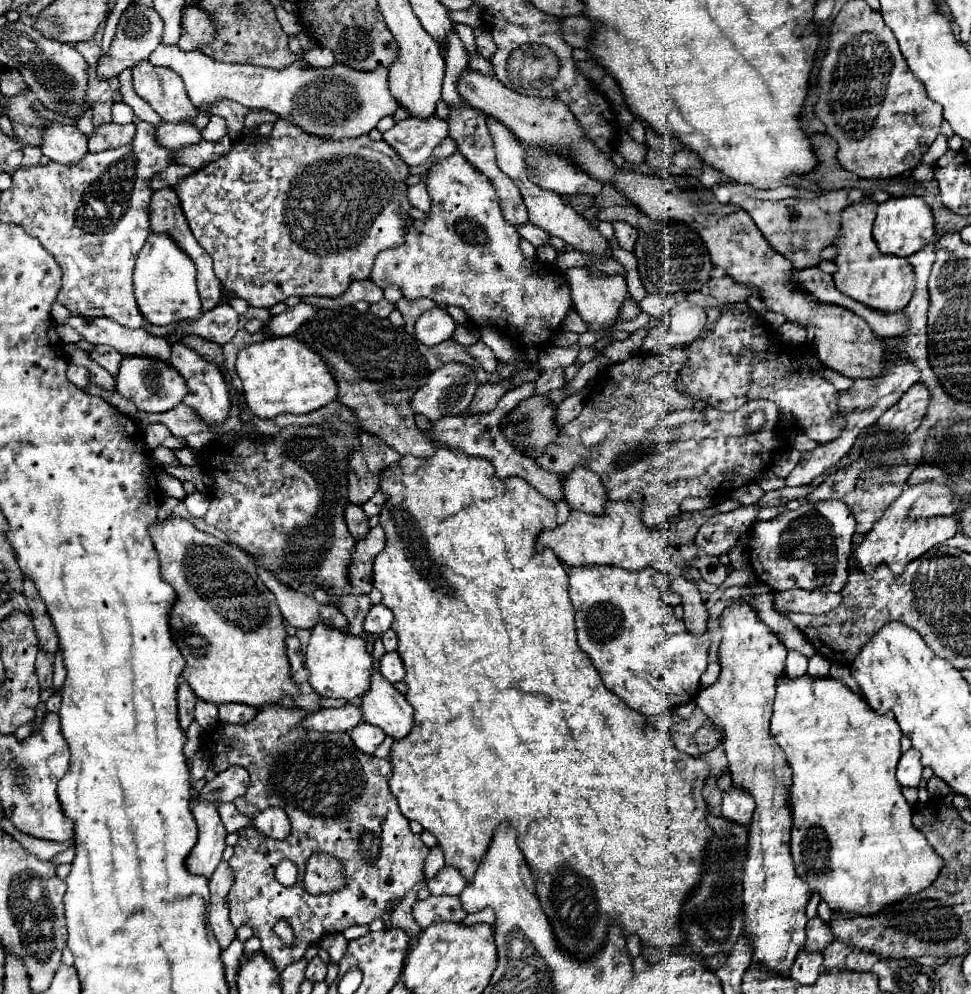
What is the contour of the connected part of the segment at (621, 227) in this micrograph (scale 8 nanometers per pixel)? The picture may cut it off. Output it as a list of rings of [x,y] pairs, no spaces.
[[[616,221],[612,223],[614,225],[614,235],[616,235],[616,241],[622,249],[626,251],[632,251],[634,249],[634,243],[636,243],[636,229],[624,221]]]

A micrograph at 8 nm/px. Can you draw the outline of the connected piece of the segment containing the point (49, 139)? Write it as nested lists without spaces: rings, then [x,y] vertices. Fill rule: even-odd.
[[[56,121],[44,123],[40,151],[50,161],[72,163],[88,153],[88,139],[74,125],[60,125]]]

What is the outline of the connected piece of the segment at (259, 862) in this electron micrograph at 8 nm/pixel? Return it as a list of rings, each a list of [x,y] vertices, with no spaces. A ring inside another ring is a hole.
[[[276,705],[276,707],[262,707],[262,709],[256,713],[256,717],[254,717],[250,723],[246,723],[246,725],[218,723],[214,729],[204,731],[204,733],[202,733],[202,743],[200,743],[200,749],[204,749],[204,751],[210,755],[210,763],[208,763],[208,765],[214,769],[214,773],[220,773],[220,771],[224,771],[224,769],[228,769],[228,767],[234,767],[234,765],[244,767],[244,769],[250,773],[248,791],[246,791],[244,795],[240,795],[240,799],[234,799],[234,801],[232,801],[242,815],[246,815],[246,817],[252,819],[252,817],[256,817],[260,811],[264,811],[264,809],[268,809],[268,807],[280,807],[280,809],[286,811],[286,815],[288,815],[288,819],[290,819],[290,827],[292,827],[292,829],[290,829],[290,835],[288,835],[286,839],[282,839],[282,841],[270,839],[270,837],[266,837],[264,833],[260,833],[258,829],[254,829],[254,827],[240,829],[240,839],[238,839],[238,843],[236,843],[236,847],[234,847],[232,859],[228,861],[230,867],[232,867],[232,871],[234,871],[234,885],[232,885],[230,895],[228,895],[228,899],[230,899],[230,901],[228,901],[228,903],[230,903],[230,921],[232,921],[234,927],[240,927],[240,925],[252,927],[252,935],[258,937],[260,943],[262,943],[262,953],[276,965],[278,971],[282,971],[288,963],[294,963],[294,961],[302,959],[302,957],[304,957],[304,951],[306,951],[310,945],[314,945],[314,943],[316,943],[320,937],[324,937],[324,935],[342,933],[342,931],[344,931],[346,927],[350,927],[350,925],[368,925],[368,923],[372,923],[372,921],[378,919],[378,917],[384,917],[384,919],[388,921],[388,915],[386,915],[388,901],[394,899],[394,897],[404,897],[414,885],[418,885],[420,881],[424,881],[424,873],[422,873],[422,869],[424,869],[424,859],[426,859],[426,855],[430,853],[430,849],[426,849],[426,845],[420,841],[420,837],[410,831],[410,825],[408,825],[410,821],[400,813],[398,801],[396,801],[396,797],[394,797],[392,791],[390,791],[388,781],[392,779],[392,763],[390,763],[388,759],[380,759],[380,757],[364,755],[364,753],[356,751],[356,745],[352,743],[352,739],[350,739],[348,733],[320,733],[320,731],[304,731],[304,727],[300,729],[300,723],[306,719],[306,715],[308,715],[308,711],[302,711],[302,707],[296,707],[296,705],[294,705],[294,707],[280,707],[280,705]],[[312,853],[328,853],[328,855],[332,855],[334,859],[338,859],[338,861],[344,865],[346,885],[344,885],[340,891],[328,893],[328,895],[310,895],[310,893],[304,889],[304,883],[302,883],[302,879],[304,879],[304,865],[306,865],[306,861],[308,861],[308,857],[310,857]],[[282,859],[290,859],[290,861],[294,861],[296,867],[298,867],[298,881],[296,881],[296,885],[292,885],[292,887],[284,887],[284,885],[280,885],[280,883],[274,879],[274,869],[276,869],[276,865],[278,865]],[[280,919],[286,919],[286,921],[290,923],[292,931],[294,931],[294,943],[292,943],[292,945],[284,943],[284,941],[274,933],[274,925],[276,925]]]

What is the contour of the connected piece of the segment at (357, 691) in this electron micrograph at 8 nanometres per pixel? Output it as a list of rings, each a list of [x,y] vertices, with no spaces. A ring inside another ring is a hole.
[[[318,623],[312,629],[312,637],[306,651],[306,669],[310,671],[308,683],[320,697],[336,697],[352,701],[362,697],[368,691],[370,675],[372,675],[372,657],[366,651],[366,641],[356,635],[344,635],[338,629],[330,629],[324,623]]]

